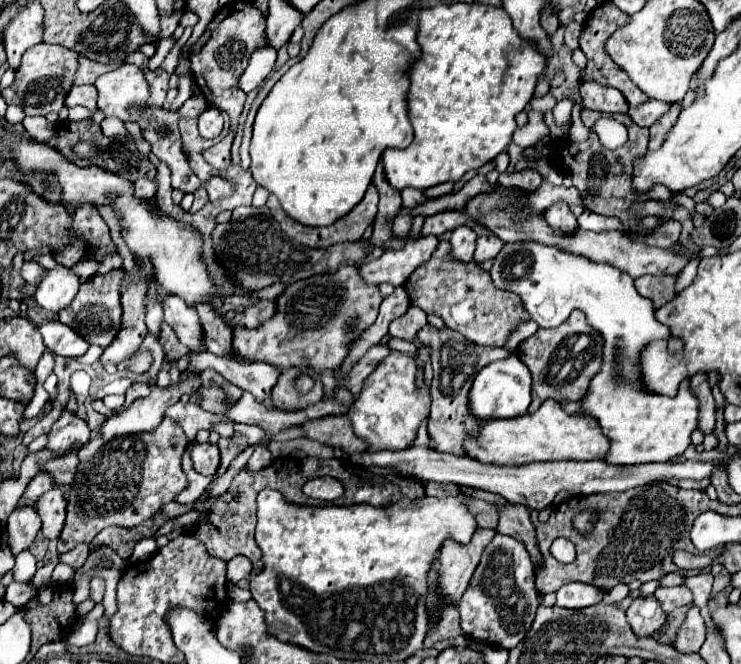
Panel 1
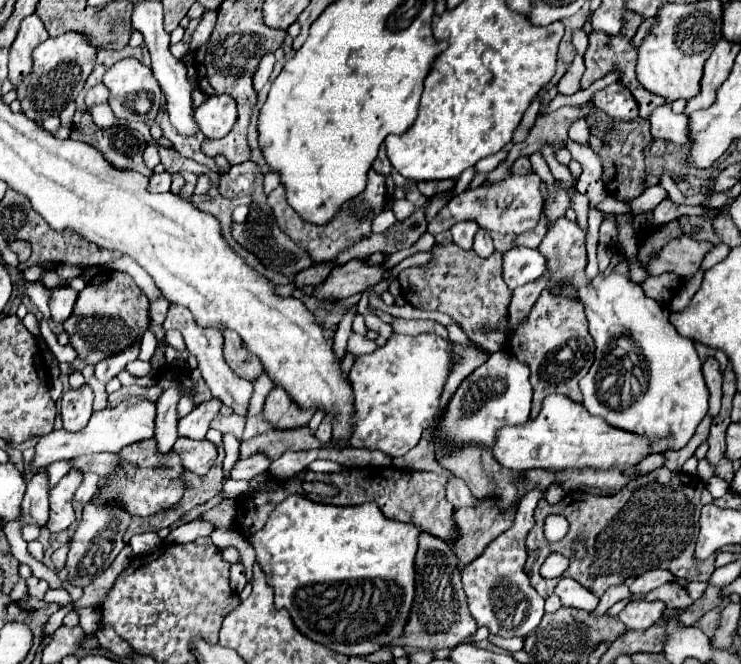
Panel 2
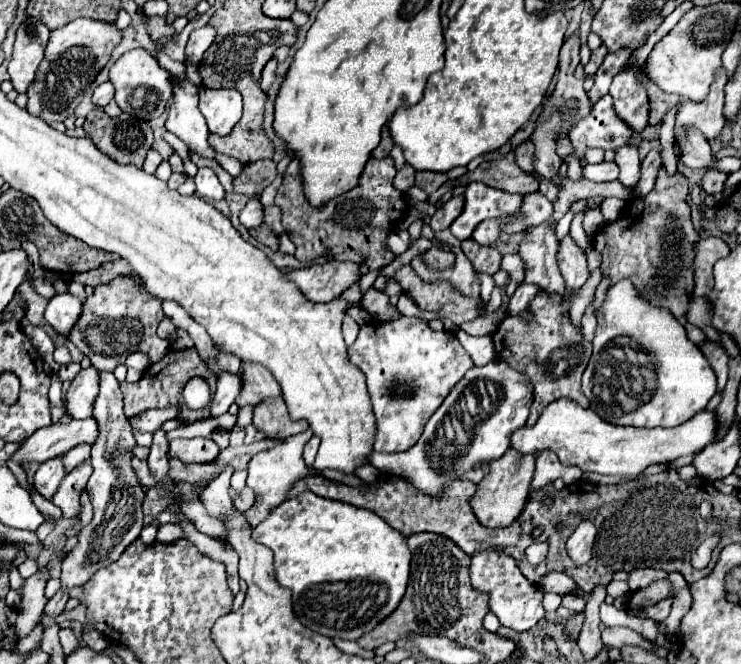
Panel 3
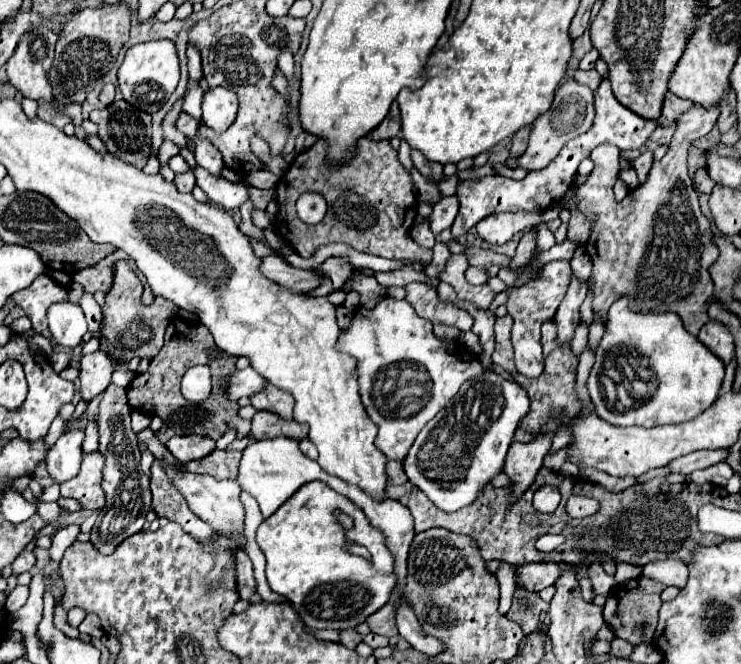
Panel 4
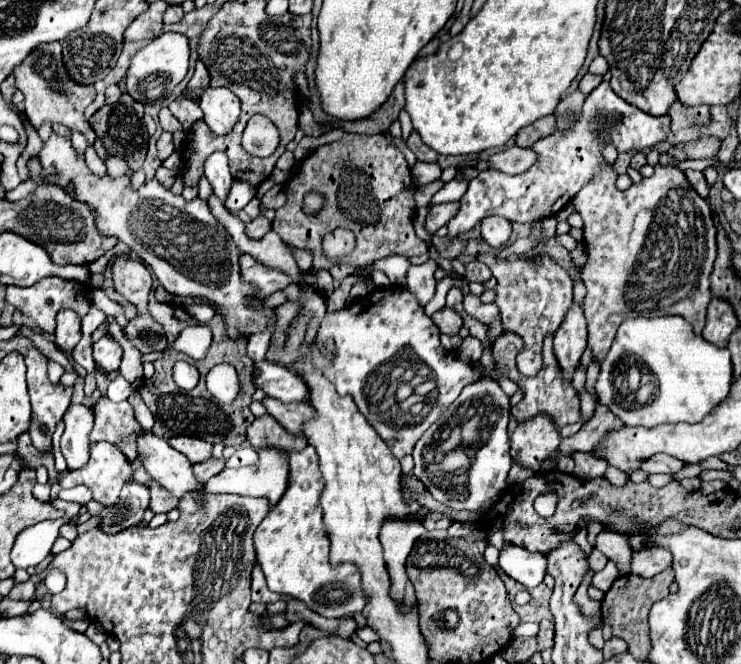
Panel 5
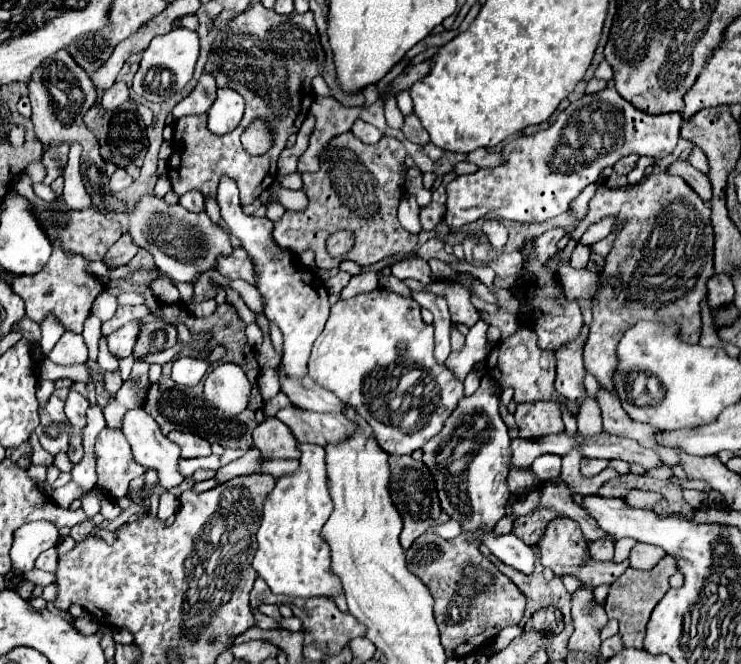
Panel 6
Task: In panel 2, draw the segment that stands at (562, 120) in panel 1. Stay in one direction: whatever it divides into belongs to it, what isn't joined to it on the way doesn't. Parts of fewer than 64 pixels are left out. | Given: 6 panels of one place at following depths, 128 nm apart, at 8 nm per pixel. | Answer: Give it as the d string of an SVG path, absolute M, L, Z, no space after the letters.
M578 118L572 122L572 126L568 128L568 136L570 140L578 142L578 144L584 144L588 146L588 138L590 138L590 130L588 130L588 124L584 118Z

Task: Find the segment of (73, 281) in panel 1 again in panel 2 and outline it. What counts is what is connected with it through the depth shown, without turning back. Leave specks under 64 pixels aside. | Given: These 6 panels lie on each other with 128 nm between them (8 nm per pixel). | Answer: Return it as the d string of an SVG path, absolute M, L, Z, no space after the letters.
M58 286L58 288L48 288L50 290L50 314L54 322L62 322L72 314L74 302L76 302L76 290L72 290L70 286Z

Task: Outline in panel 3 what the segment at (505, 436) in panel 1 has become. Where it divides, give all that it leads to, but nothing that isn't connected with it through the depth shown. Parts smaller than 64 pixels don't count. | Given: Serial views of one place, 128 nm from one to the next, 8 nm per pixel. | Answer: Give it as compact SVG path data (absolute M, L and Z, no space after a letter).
M558 398L544 408L532 428L524 426L516 430L510 436L510 446L520 454L538 454L542 450L554 450L564 466L578 466L582 472L638 476L650 464L676 460L680 456L704 450L708 444L714 442L714 436L716 418L714 412L706 410L676 428L632 428L608 424L590 408L582 408L570 398Z

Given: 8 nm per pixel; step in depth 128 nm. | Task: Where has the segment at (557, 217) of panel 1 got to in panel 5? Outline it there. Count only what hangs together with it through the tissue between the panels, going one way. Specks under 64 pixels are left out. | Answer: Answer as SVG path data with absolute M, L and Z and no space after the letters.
M574 302L560 328L554 332L554 354L562 366L562 372L566 376L566 380L572 378L576 364L586 348L586 320L582 314L582 308Z

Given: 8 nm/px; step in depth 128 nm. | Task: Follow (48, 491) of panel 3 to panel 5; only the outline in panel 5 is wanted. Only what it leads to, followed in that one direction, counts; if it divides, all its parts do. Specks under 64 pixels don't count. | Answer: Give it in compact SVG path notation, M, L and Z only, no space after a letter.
M72 404L64 414L66 430L60 440L60 452L66 458L68 470L76 470L84 466L90 458L90 442L88 436L92 432L92 412L82 404Z

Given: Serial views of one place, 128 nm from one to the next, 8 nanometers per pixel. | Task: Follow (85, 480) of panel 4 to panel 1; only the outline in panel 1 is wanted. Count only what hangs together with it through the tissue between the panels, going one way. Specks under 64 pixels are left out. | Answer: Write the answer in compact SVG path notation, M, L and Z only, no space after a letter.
M52 488L38 498L34 504L40 520L42 520L42 534L48 540L56 540L62 532L64 518L66 518L66 500L60 488Z

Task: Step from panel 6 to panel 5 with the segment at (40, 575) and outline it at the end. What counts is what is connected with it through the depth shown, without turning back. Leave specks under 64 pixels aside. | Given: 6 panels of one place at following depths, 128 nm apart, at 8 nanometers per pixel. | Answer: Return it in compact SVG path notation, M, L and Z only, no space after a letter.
M50 570L46 580L44 580L44 584L50 594L58 594L64 588L64 584L66 584L66 576L60 570Z

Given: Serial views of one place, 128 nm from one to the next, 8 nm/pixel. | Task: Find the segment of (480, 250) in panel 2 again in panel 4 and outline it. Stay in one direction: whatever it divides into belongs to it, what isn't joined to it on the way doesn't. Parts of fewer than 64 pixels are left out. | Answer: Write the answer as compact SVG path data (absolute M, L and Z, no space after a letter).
M554 207L544 212L504 212L492 214L476 224L476 232L488 244L506 244L514 234L526 228L540 226L542 222L559 219L561 207Z

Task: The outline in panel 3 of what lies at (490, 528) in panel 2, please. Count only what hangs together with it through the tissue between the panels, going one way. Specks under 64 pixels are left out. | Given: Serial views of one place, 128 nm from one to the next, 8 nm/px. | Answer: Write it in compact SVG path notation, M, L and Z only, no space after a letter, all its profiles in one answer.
M508 448L498 462L488 464L488 474L478 484L476 494L470 498L470 508L482 526L506 528L520 516L530 494L534 462L536 462L536 456L520 456L516 450Z

